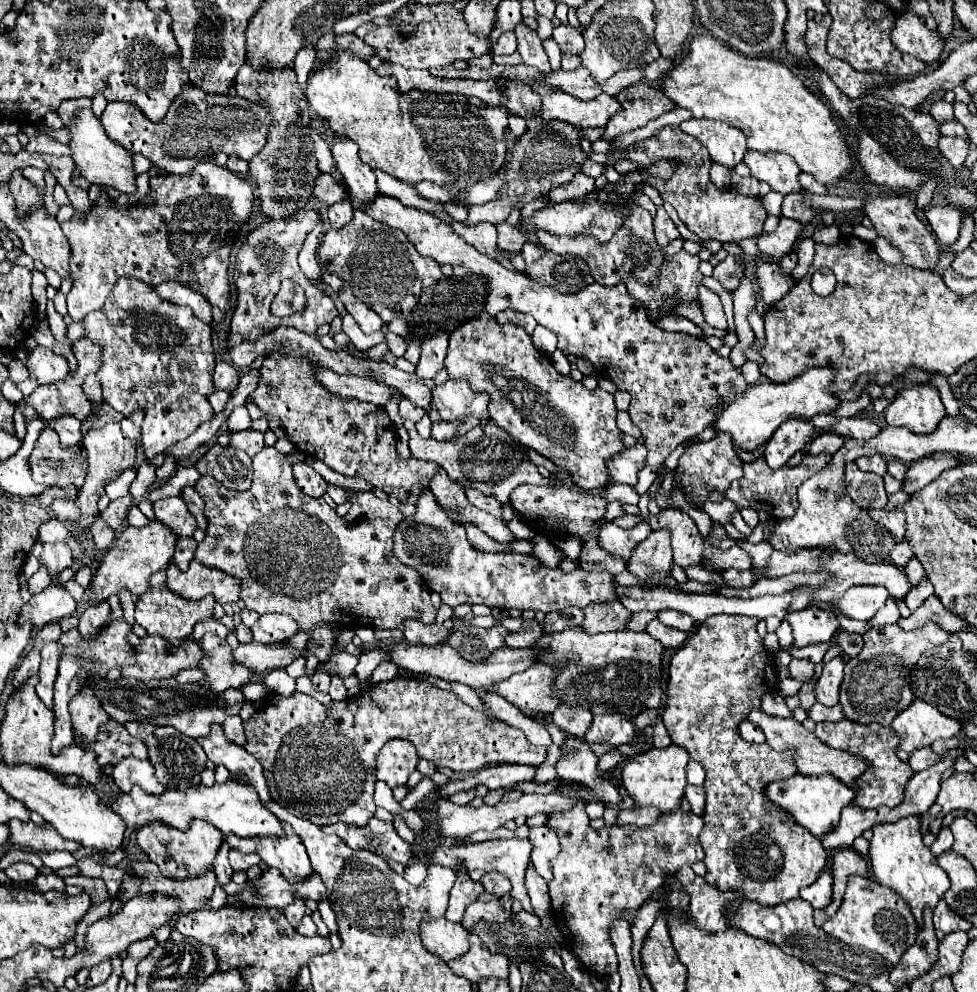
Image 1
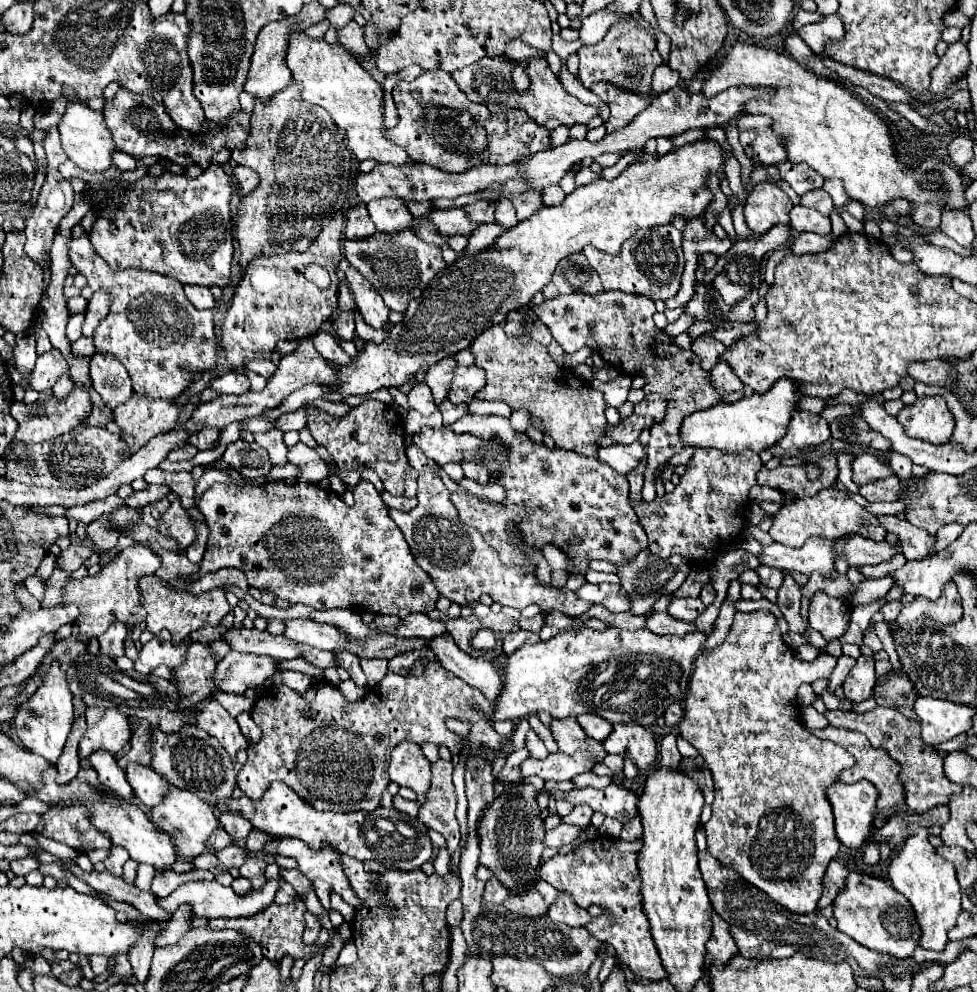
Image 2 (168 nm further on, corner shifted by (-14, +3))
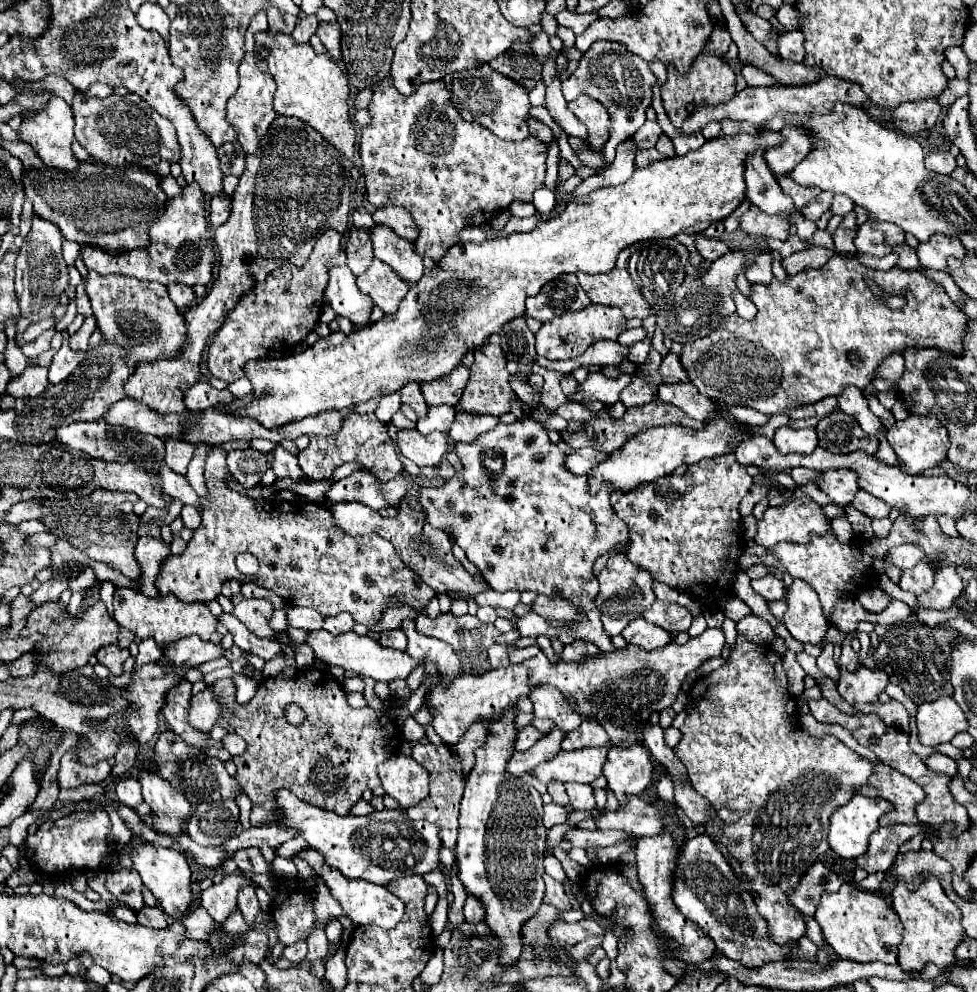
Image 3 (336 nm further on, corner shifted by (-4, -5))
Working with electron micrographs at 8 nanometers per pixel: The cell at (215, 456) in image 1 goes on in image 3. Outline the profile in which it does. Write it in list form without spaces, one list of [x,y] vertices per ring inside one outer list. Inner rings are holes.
[[[253,448],[247,450],[231,450],[227,454],[227,466],[231,476],[245,488],[253,488],[261,482],[261,476],[265,474],[265,454]]]

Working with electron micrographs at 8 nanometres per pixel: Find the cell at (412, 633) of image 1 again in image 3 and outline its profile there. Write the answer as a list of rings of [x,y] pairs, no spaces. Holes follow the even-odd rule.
[[[395,628],[395,630],[383,632],[379,636],[379,644],[385,648],[393,648],[393,650],[405,650],[407,648],[407,636],[399,628]]]

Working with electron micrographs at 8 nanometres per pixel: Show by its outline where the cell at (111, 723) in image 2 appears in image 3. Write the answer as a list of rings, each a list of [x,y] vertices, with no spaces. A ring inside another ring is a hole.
[[[69,750],[61,758],[57,782],[59,782],[59,788],[77,788],[81,784],[99,784],[109,776],[109,772],[111,772],[111,766],[107,762],[97,762],[93,768],[81,766],[77,762],[77,752]]]

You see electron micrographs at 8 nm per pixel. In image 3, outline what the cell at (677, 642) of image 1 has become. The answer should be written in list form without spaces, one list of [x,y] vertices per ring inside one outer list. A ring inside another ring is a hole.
[[[635,618],[633,622],[629,622],[629,626],[621,632],[621,636],[625,638],[627,644],[633,644],[645,650],[655,650],[671,642],[669,632],[645,622],[643,618]]]

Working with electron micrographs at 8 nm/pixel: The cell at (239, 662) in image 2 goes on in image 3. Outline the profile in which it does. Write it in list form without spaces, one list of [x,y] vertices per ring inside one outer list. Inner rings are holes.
[[[207,686],[203,692],[195,694],[191,698],[191,708],[189,708],[189,722],[199,730],[199,732],[211,732],[215,726],[215,720],[219,718],[219,704],[215,700],[213,688]]]

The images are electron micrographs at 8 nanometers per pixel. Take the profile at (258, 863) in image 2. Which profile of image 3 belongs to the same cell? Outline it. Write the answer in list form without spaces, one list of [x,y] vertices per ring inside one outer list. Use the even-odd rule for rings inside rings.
[[[253,886],[241,888],[241,892],[239,892],[239,910],[241,910],[245,922],[251,926],[255,922],[257,914],[259,914],[259,900],[255,896]]]

